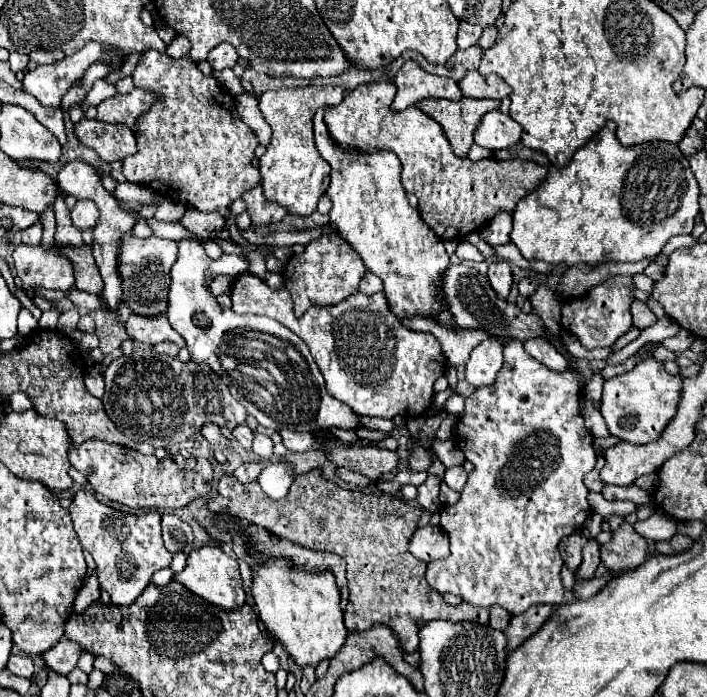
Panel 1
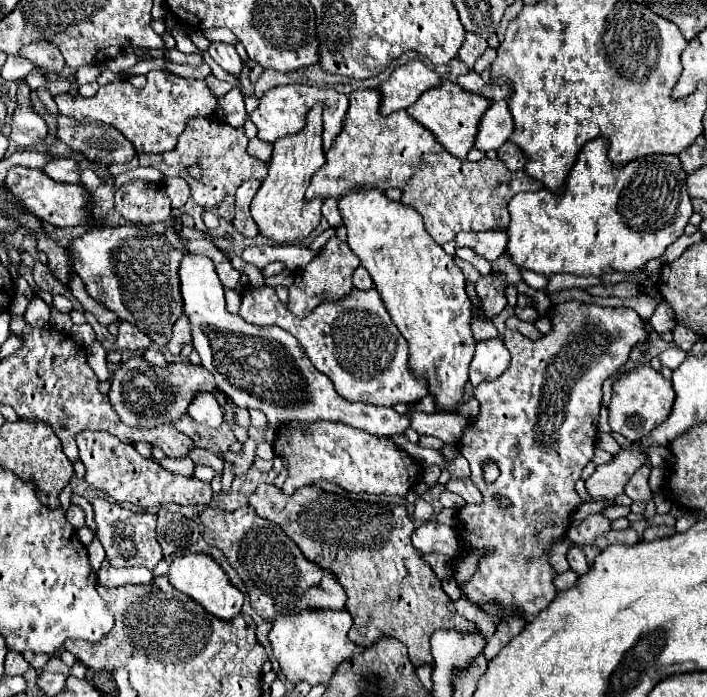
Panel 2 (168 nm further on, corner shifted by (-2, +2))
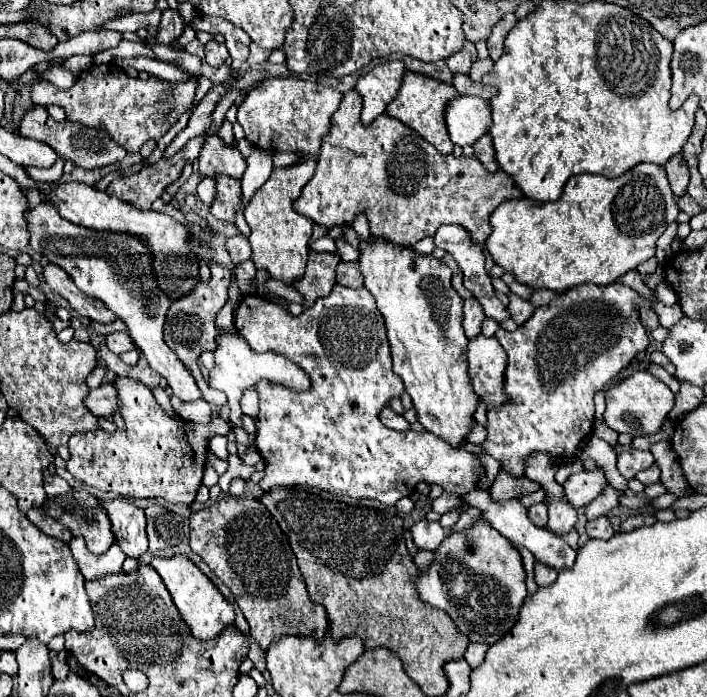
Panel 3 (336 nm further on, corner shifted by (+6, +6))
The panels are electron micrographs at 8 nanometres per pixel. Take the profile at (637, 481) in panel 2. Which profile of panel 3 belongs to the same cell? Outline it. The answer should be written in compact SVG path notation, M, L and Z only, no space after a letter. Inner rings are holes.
M622 451L622 455L618 455L618 471L626 479L634 479L640 471L648 469L652 463L654 457L648 451Z

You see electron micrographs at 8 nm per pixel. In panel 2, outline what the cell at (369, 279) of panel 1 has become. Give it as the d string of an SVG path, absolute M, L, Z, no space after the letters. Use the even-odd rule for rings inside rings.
M358 265L358 267L354 269L352 281L354 281L354 287L356 287L356 289L372 289L372 287L374 287L374 285L372 285L372 277L368 277L368 271L366 271L362 265Z

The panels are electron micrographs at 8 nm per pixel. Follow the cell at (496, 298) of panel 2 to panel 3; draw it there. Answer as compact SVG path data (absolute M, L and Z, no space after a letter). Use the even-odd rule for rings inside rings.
M474 297L466 299L464 301L464 329L466 329L466 335L472 339L480 333L480 325L484 321L484 311L482 311L482 305L480 301L476 301Z

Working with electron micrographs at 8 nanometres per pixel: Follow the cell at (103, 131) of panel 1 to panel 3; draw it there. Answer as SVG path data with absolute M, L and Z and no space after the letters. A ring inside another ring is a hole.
M34 107L32 111L24 115L22 125L20 125L20 135L50 145L52 149L56 149L60 157L74 161L82 169L96 169L104 165L112 165L126 157L126 149L116 145L116 141L112 141L112 137L108 137L104 129L84 129L84 125L76 125L74 121L62 121L62 123L54 121L48 115L46 107Z

